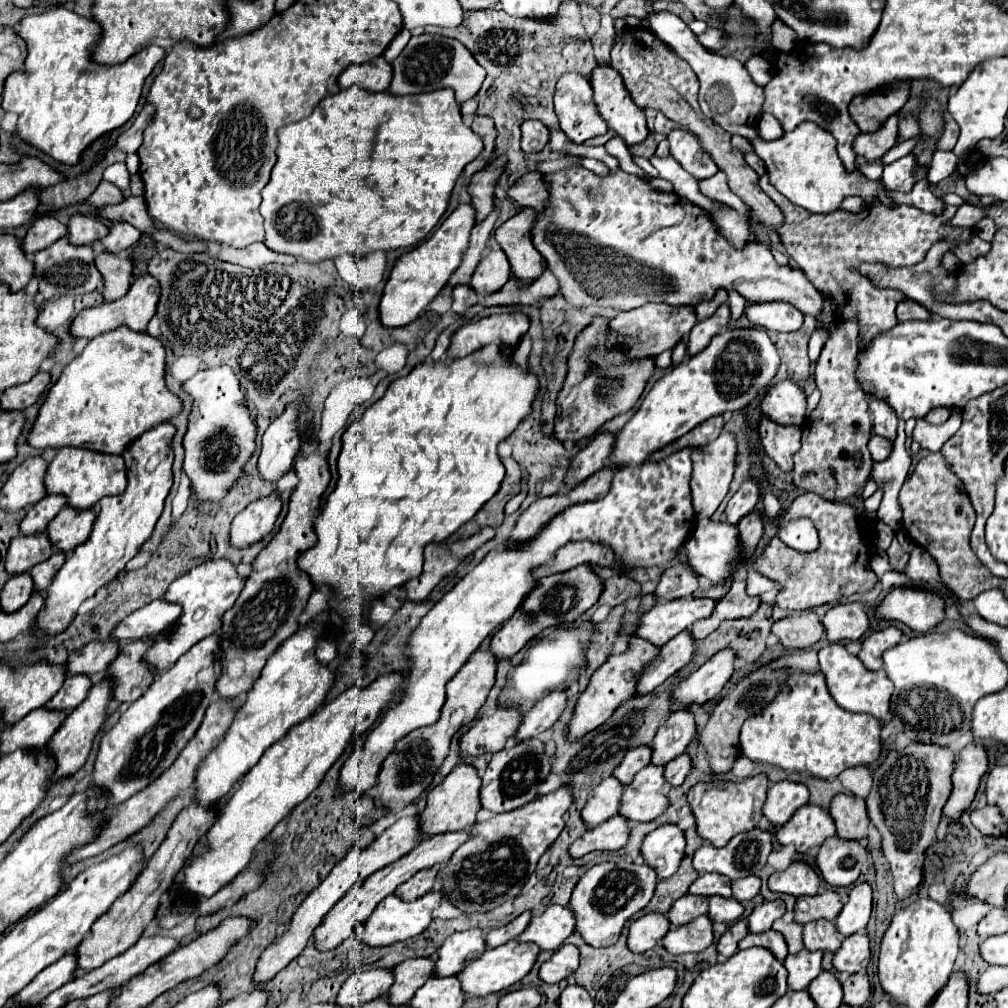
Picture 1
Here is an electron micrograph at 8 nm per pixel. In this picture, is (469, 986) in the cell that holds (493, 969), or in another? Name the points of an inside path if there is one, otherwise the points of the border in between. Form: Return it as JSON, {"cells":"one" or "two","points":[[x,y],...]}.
{"cells":"one","points":[[480,970]]}

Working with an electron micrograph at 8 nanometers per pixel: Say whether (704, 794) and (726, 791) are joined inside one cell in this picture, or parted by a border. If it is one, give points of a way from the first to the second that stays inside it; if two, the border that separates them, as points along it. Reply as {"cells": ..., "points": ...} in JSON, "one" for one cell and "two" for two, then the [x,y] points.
{"cells":"one","points":[[715,794]]}

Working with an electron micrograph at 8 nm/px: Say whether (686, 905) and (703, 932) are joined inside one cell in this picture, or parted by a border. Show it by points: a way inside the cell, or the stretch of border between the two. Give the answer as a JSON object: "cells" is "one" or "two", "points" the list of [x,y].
{"cells":"two","points":[[672,927],[682,926],[683,924],[688,924],[689,922],[696,920],[697,918],[699,918],[699,916],[708,915]]}

